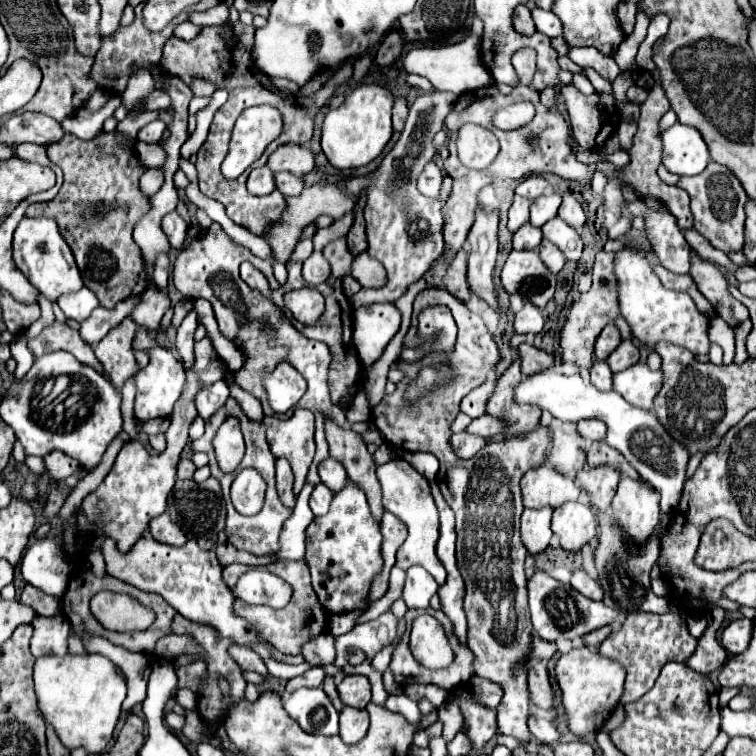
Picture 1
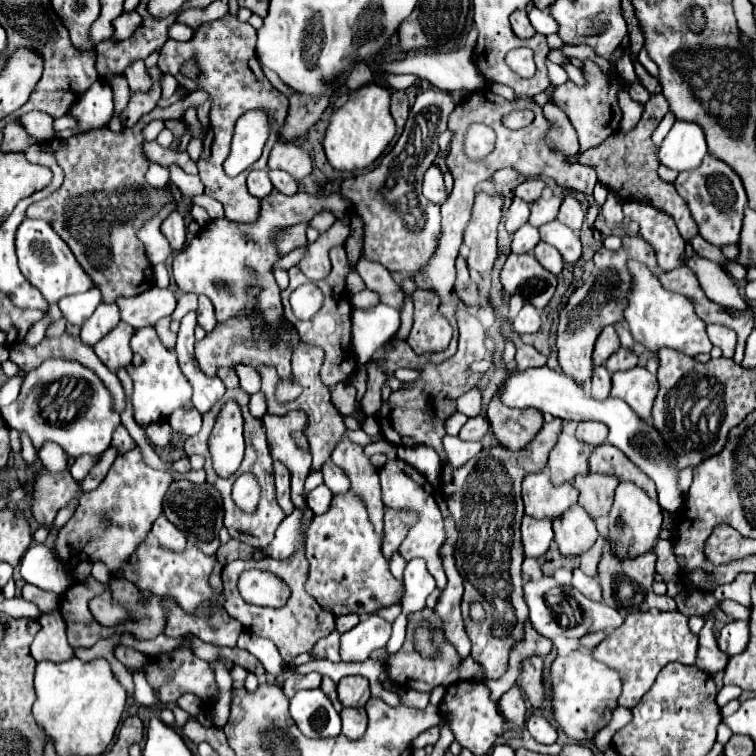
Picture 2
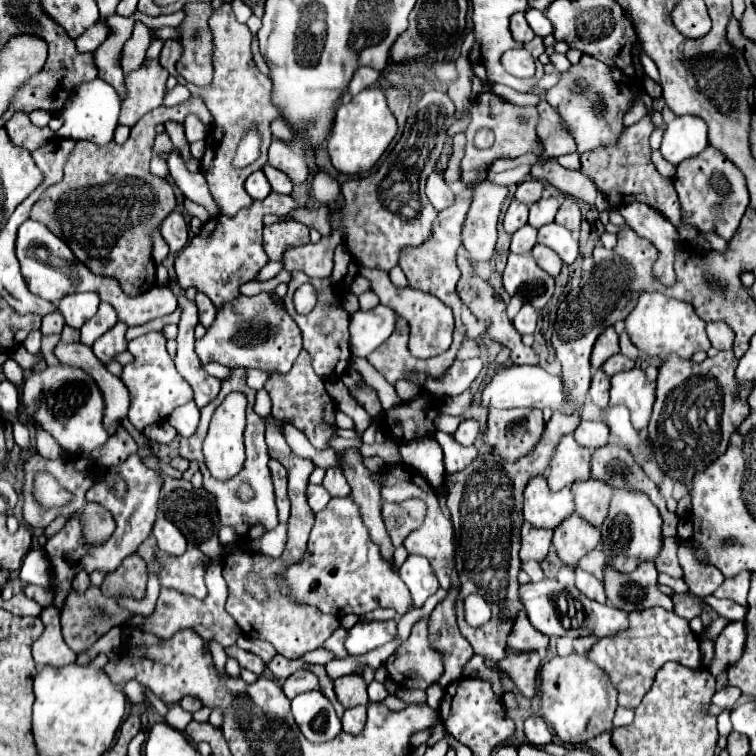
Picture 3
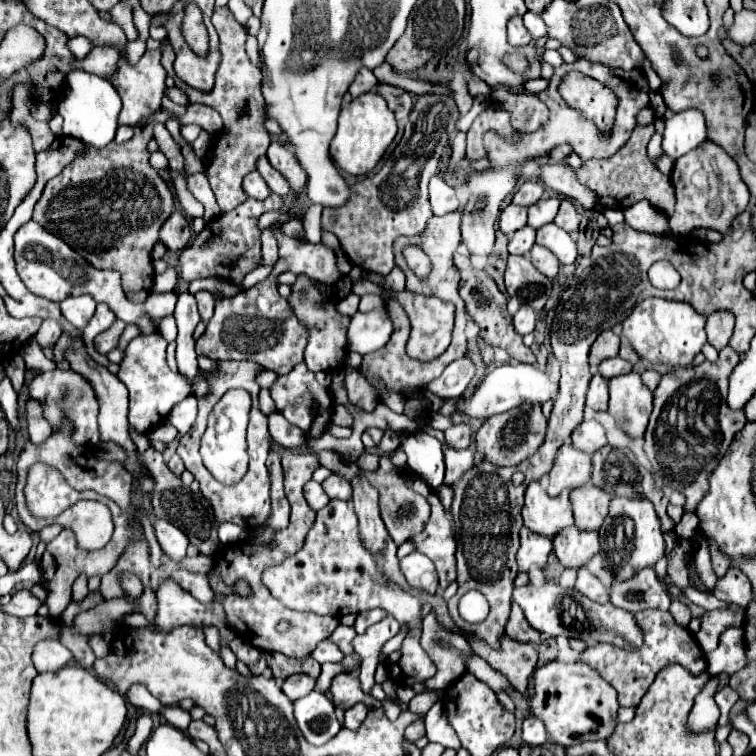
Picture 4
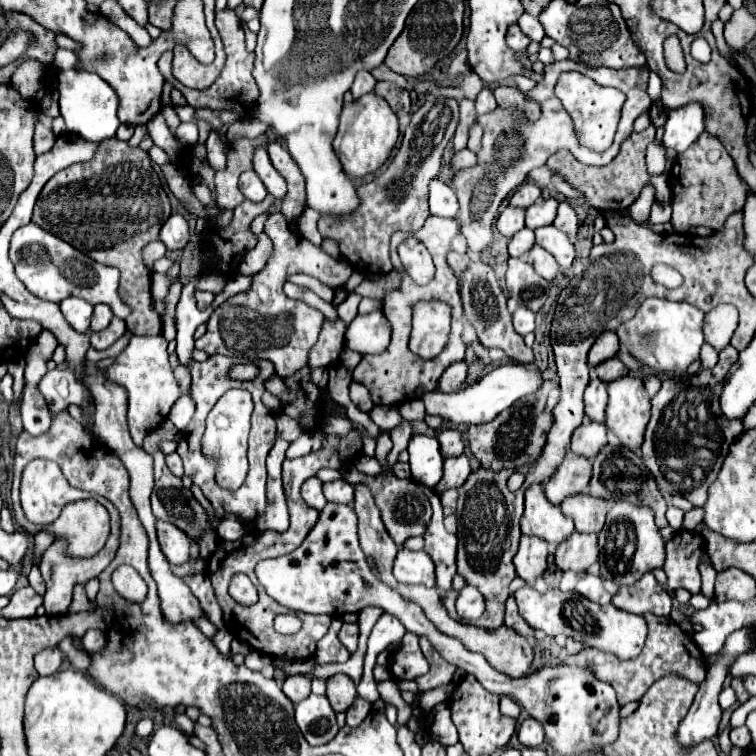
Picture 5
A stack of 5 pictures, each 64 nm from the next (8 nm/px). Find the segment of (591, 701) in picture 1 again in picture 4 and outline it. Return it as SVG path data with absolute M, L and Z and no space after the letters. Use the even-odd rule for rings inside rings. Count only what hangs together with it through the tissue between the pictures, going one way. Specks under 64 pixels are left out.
M548 662L532 674L534 692L526 696L536 718L546 726L550 740L562 748L570 748L588 740L608 740L618 724L616 690L588 664L580 662Z

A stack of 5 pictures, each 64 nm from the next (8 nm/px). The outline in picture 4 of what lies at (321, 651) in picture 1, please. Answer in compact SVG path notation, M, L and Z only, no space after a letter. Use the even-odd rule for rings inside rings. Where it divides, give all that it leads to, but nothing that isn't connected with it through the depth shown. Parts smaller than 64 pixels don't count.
M340 624L340 626L332 632L332 636L330 636L330 640L332 640L334 644L338 644L344 654L354 654L354 648L352 648L352 640L354 640L354 638L356 638L354 626L342 626L342 624Z

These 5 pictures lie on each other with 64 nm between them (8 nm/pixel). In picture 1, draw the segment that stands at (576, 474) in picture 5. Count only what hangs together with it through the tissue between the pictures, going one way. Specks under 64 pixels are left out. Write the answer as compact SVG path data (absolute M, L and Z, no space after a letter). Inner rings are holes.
M554 419L550 425L552 432L552 452L548 456L554 470L562 476L574 476L584 468L586 444L578 434L576 423Z

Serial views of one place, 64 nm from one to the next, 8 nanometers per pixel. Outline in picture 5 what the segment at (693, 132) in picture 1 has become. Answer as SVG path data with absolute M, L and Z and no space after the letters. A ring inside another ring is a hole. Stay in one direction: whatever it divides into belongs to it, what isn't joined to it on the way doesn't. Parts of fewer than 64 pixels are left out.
M690 102L668 112L664 124L664 146L684 152L704 132L704 108L700 102Z

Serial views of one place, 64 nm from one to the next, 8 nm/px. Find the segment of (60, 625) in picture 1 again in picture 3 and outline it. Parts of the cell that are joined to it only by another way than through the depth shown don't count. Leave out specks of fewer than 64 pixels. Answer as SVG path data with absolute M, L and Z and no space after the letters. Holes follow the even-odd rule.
M52 606L44 608L40 614L46 630L44 634L32 644L32 656L38 668L42 666L66 666L76 662L76 654L66 646L60 632L60 612Z

